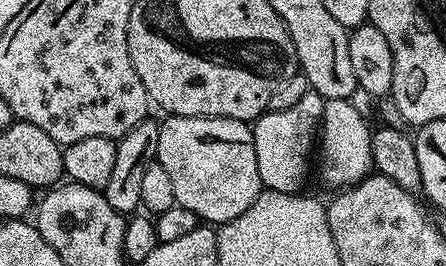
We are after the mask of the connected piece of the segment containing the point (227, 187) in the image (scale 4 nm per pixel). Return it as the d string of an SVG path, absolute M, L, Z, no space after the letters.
M167 115L158 125L160 130L160 142L158 143L158 155L156 162L160 166L164 166L164 171L169 175L172 181L172 194L174 195L174 203L184 210L192 210L192 214L198 216L199 221L205 222L210 226L221 226L228 223L232 218L236 218L240 214L244 214L244 210L248 210L248 206L252 206L252 202L256 202L256 198L264 191L262 179L260 178L260 169L256 167L256 142L254 141L253 127L245 120L233 120L232 118L224 118L223 116L172 116Z

